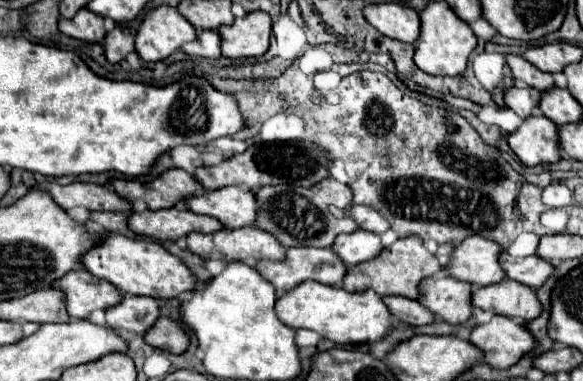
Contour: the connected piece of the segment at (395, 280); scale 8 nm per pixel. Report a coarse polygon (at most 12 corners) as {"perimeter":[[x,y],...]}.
{"perimeter":[[417,236],[347,270],[343,290],[417,298],[441,264]]}

